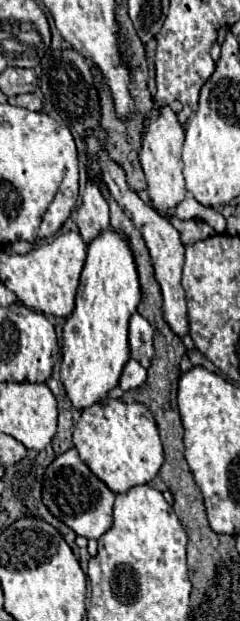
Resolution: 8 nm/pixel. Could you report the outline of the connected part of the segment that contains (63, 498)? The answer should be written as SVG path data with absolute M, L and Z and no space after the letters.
M70 448L68 452L62 452L48 464L44 472L44 484L42 484L42 502L44 506L68 528L72 528L78 536L84 538L100 538L110 526L112 526L112 506L114 506L116 494L98 480L92 470L80 460L78 452Z

